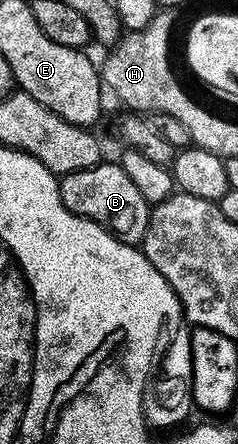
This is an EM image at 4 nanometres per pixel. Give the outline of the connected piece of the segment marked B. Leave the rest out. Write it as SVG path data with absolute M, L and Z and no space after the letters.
M101 160L97 166L82 168L78 172L59 175L62 204L70 212L91 222L97 222L127 246L139 247L146 236L150 207L142 200L142 192L126 176L126 172L115 161Z

